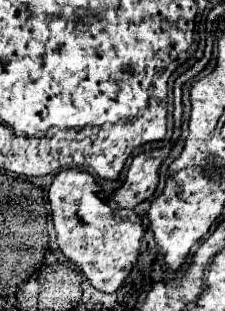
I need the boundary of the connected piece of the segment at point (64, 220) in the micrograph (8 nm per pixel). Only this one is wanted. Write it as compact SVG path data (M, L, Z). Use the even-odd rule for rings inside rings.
M68 168L68 170L60 170L54 176L52 186L48 190L48 202L52 208L58 246L64 252L64 256L68 256L84 272L84 276L90 280L90 284L96 290L112 294L122 286L122 282L126 280L126 276L130 274L130 270L138 260L144 228L134 210L122 210L118 206L112 206L100 222L87 224L91 226L82 224L76 216L76 210L78 210L80 196L88 192L100 192L100 188L96 186L92 174L84 170Z

